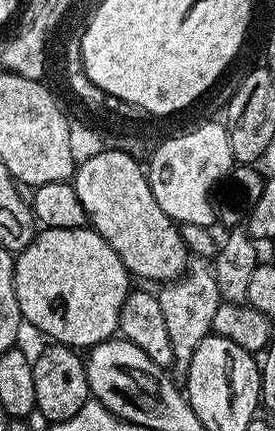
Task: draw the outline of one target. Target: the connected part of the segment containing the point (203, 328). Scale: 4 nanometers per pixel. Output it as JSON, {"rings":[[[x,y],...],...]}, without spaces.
{"rings":[[[191,267],[182,277],[166,282],[160,289],[163,290],[158,290],[157,296],[161,303],[161,319],[165,319],[165,328],[169,330],[169,343],[175,356],[173,369],[176,374],[183,375],[193,359],[193,351],[197,351],[197,343],[212,336],[213,314],[221,304],[219,288],[215,282],[215,274],[210,268]]]}

